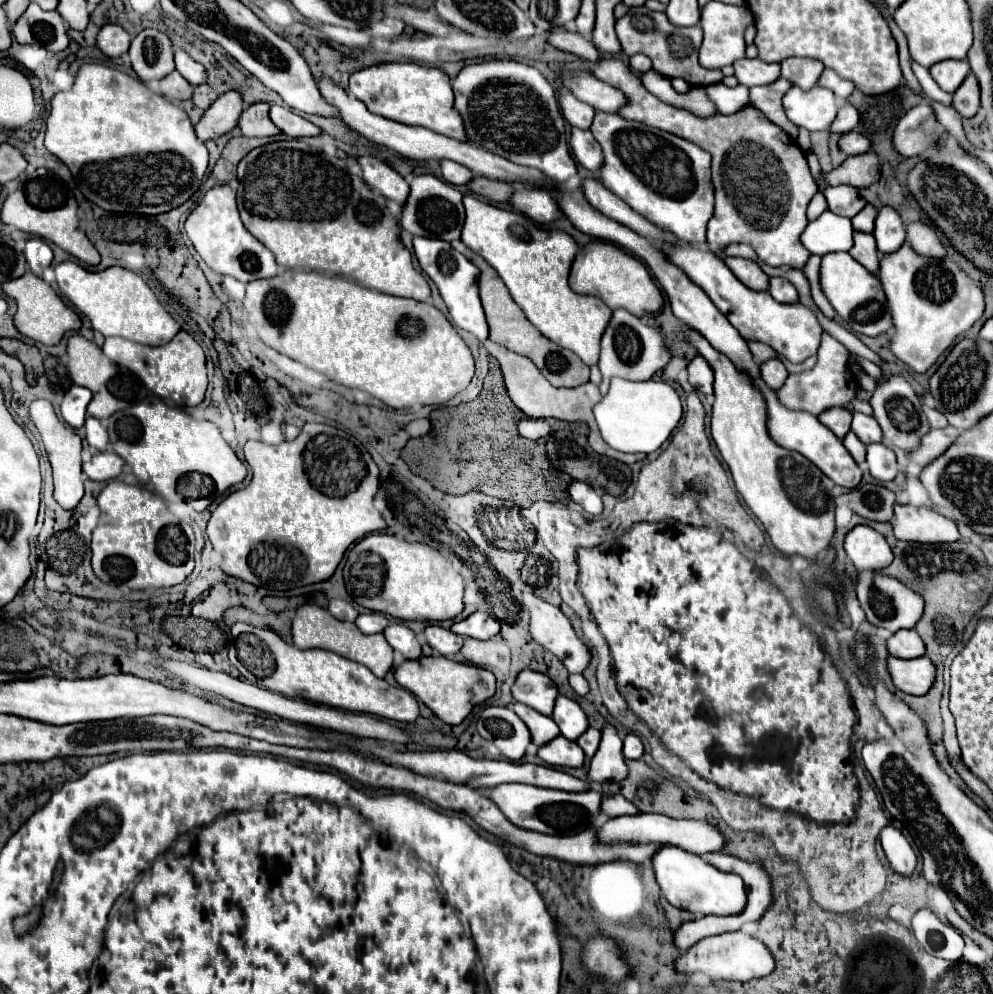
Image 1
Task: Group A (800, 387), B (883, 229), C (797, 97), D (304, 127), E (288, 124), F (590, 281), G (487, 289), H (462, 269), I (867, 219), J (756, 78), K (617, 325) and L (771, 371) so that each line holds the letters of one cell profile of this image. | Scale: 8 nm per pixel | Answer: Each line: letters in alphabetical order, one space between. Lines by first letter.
A
B
C
D E
F
G
H
I
J
K
L

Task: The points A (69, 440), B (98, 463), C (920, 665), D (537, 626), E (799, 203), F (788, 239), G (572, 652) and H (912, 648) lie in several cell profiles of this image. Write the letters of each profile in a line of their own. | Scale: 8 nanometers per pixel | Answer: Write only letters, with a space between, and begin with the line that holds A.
A
B
C
D G
E F
H

